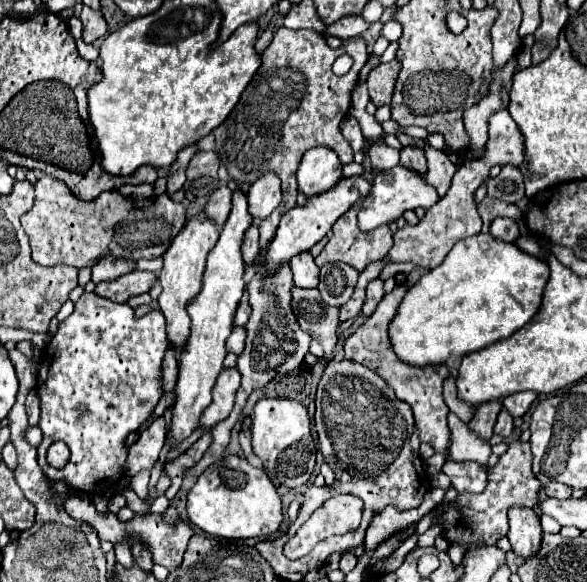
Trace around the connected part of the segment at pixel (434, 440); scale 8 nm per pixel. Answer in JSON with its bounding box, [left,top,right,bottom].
[344,284,450,454]

